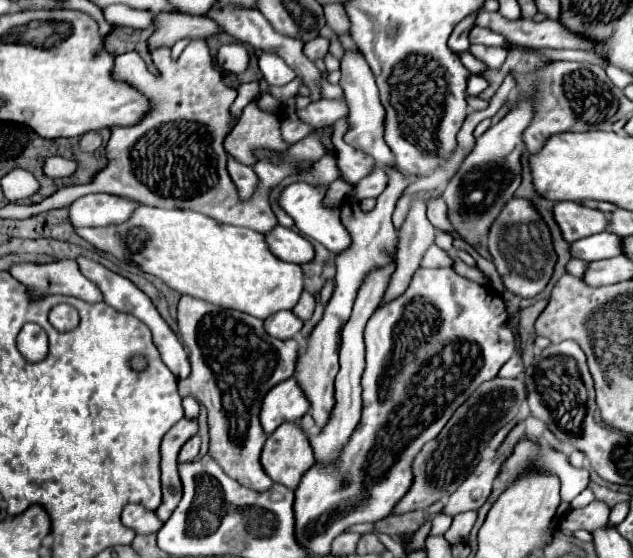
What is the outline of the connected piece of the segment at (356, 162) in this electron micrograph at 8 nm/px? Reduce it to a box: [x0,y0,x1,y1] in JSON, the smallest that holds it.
[332,119,376,185]

